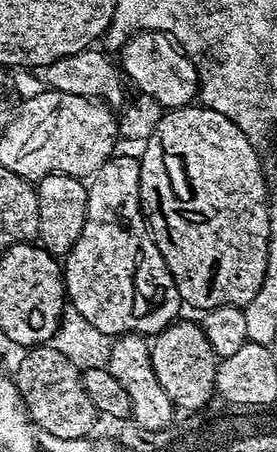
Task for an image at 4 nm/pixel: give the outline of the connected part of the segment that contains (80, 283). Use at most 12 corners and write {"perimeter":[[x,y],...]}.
{"perimeter":[[114,154],[88,184],[65,294],[110,337],[183,311],[139,193]]}

